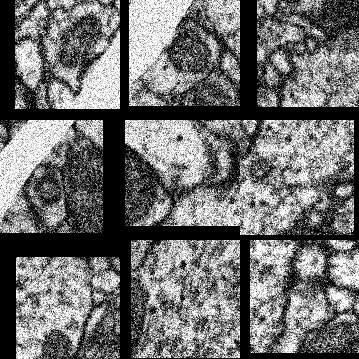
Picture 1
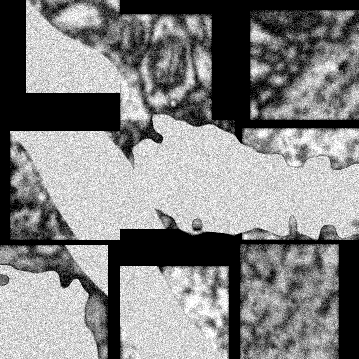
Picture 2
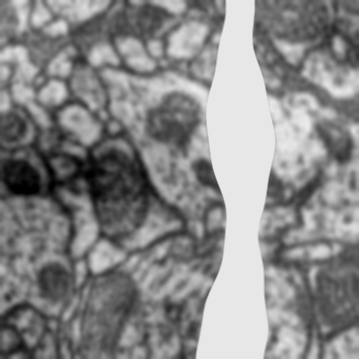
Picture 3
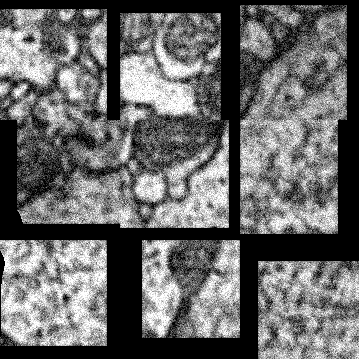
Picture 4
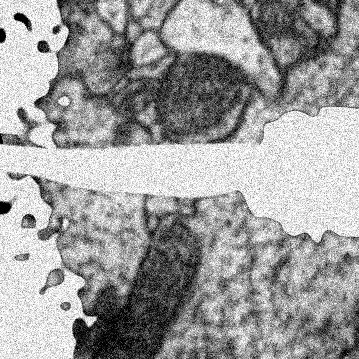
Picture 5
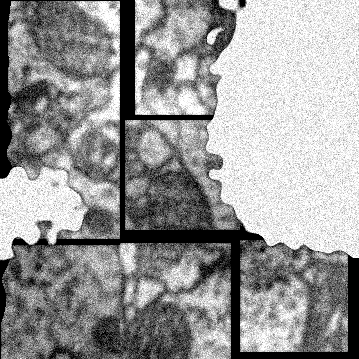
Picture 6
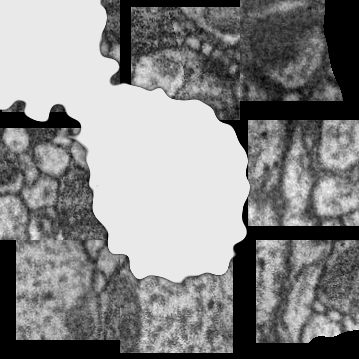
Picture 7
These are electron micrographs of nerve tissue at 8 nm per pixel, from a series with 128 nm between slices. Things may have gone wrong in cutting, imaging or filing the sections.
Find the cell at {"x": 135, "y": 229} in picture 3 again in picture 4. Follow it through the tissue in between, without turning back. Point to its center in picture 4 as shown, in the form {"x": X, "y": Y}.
{"x": 176, "y": 135}

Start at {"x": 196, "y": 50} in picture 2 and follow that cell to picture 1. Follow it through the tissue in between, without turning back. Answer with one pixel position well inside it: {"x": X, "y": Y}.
{"x": 269, "y": 102}

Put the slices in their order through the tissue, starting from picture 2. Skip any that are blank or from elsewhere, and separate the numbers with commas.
2, 4, 5, 1, 7, 6, 3

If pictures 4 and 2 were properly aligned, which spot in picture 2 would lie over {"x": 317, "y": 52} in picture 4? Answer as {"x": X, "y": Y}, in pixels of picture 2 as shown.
{"x": 321, "y": 86}

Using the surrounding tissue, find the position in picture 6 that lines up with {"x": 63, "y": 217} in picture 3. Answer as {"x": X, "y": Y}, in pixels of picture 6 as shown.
{"x": 118, "y": 261}

